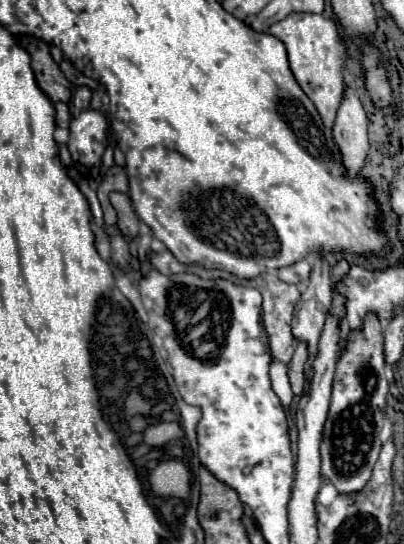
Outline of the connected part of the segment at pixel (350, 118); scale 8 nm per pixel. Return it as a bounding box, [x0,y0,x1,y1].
[333,85,369,175]

